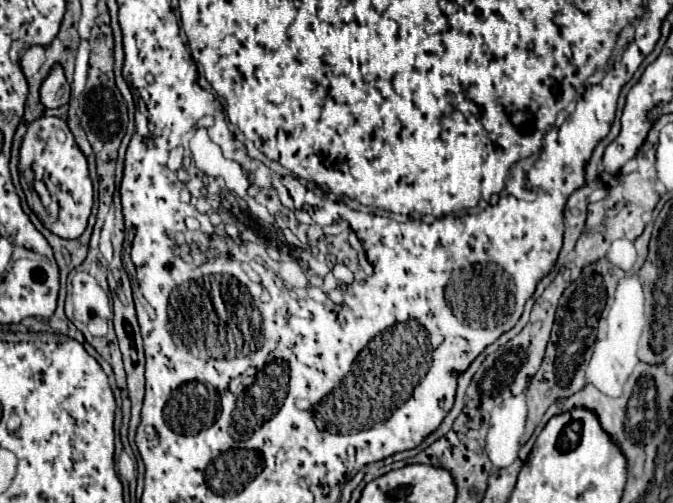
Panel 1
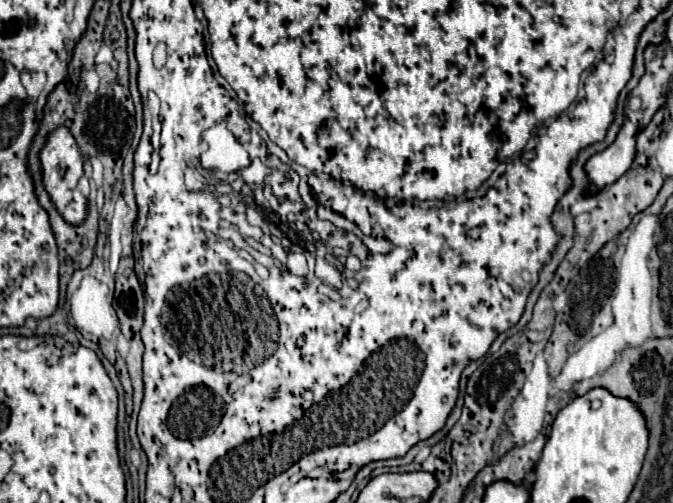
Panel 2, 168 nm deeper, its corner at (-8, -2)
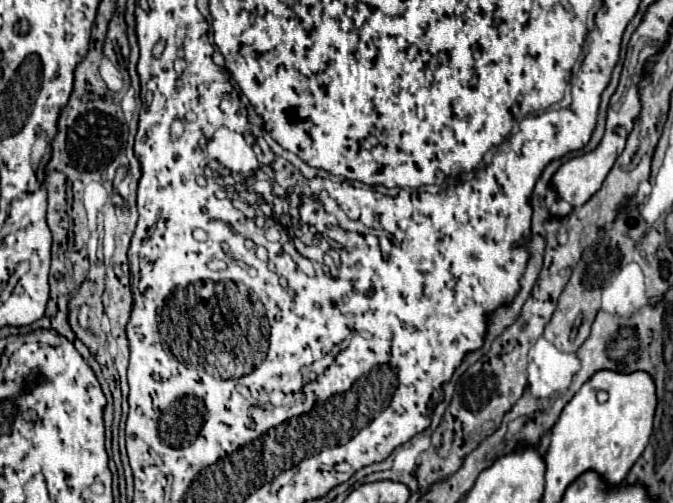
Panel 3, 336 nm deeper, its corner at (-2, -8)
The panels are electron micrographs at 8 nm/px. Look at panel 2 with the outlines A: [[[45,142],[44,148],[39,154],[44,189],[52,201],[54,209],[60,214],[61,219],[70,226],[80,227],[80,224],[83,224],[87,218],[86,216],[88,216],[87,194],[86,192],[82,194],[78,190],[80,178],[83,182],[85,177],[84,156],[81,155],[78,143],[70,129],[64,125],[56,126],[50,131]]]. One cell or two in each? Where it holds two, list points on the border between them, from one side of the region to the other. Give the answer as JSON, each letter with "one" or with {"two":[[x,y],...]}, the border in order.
{"A":"one"}

